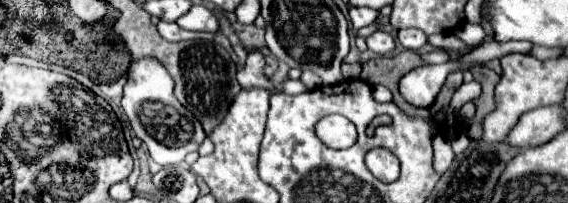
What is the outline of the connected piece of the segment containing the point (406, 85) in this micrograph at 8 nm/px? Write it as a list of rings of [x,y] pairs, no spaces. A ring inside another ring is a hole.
[[[443,63],[443,65],[423,65],[417,67],[413,71],[409,71],[401,81],[399,81],[399,91],[405,97],[407,103],[411,103],[413,107],[431,107],[433,101],[437,99],[447,75],[459,71],[467,71],[471,69],[471,63]]]

